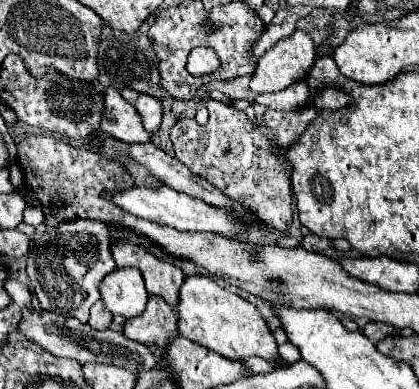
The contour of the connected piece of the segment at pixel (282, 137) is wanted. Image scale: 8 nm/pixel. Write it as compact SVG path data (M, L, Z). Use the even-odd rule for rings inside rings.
M326 86L318 90L318 94L306 106L288 112L266 110L260 126L234 106L208 100L206 108L210 112L210 118L206 126L196 124L196 120L192 118L180 118L172 126L170 138L176 150L176 158L184 166L188 166L192 174L202 176L204 180L220 188L228 198L252 210L264 224L286 232L292 224L292 166L286 158L286 152L292 144L298 142L298 138L302 136L306 126L318 116L318 112L340 110L348 104L350 96L344 90Z

